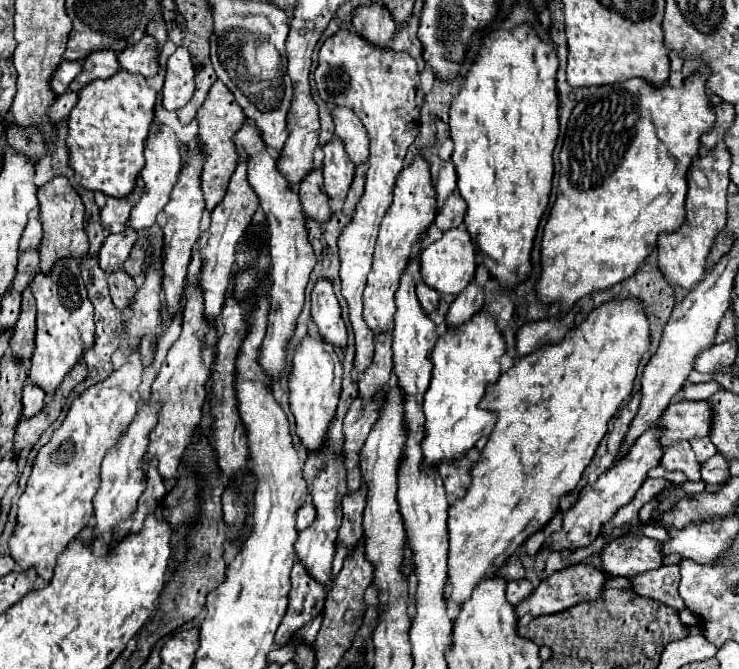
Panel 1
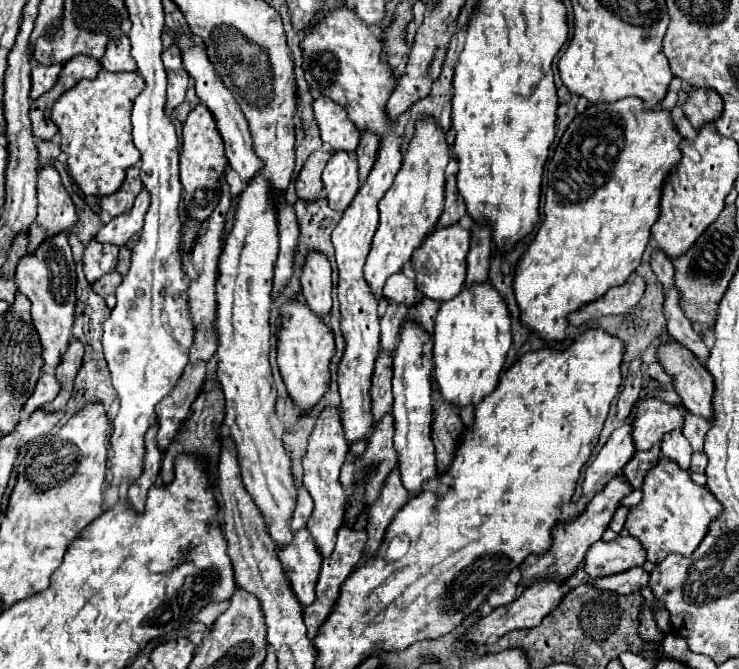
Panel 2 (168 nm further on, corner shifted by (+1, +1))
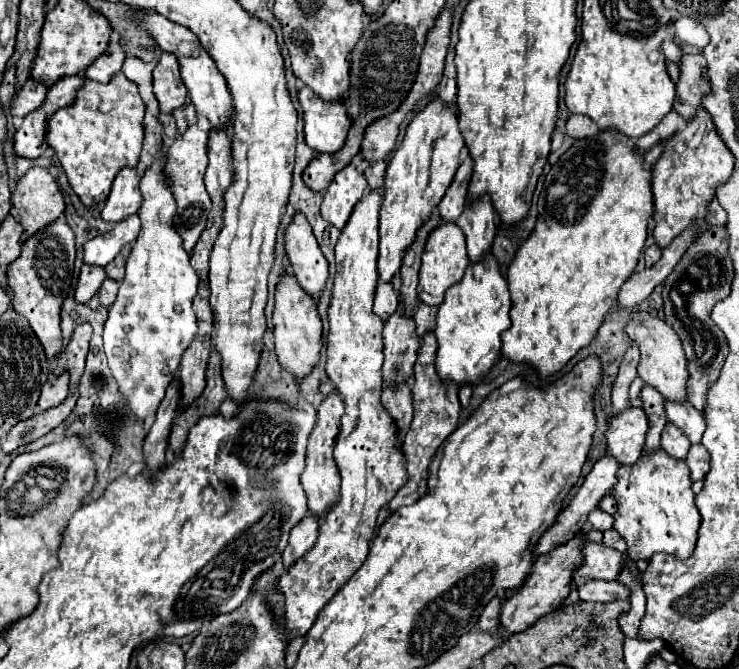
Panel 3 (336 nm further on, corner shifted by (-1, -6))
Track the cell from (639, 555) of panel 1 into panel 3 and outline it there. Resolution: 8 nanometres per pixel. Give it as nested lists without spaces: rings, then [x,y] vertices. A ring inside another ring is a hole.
[[[590,542],[584,546],[584,564],[574,572],[576,584],[590,580],[616,580],[624,568],[624,554],[604,544]]]

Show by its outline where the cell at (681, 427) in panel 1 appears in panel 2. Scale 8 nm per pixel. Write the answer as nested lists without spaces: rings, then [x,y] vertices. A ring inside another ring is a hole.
[[[654,397],[640,401],[632,411],[632,439],[636,451],[648,451],[654,443],[662,441],[664,433],[680,429],[682,419],[682,405],[664,405]]]

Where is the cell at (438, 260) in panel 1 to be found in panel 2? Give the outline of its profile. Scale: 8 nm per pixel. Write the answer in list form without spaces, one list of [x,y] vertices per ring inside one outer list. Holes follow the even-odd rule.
[[[458,223],[448,227],[436,227],[428,233],[424,243],[412,255],[412,265],[416,271],[416,287],[424,297],[436,301],[448,301],[456,297],[466,279],[466,255],[470,249],[470,233],[462,229]]]

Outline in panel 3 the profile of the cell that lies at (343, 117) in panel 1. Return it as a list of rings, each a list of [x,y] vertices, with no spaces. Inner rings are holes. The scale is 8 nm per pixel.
[[[308,86],[300,88],[298,98],[304,108],[306,144],[310,144],[316,152],[338,152],[346,144],[350,130],[346,106],[338,102],[324,102]]]

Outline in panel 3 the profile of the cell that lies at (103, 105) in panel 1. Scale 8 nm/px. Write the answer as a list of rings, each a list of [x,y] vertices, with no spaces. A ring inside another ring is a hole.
[[[120,72],[108,84],[86,80],[78,90],[76,102],[50,116],[46,142],[56,150],[70,186],[84,206],[104,204],[116,174],[126,166],[134,168],[138,164],[144,112],[146,104],[138,94],[138,84]]]

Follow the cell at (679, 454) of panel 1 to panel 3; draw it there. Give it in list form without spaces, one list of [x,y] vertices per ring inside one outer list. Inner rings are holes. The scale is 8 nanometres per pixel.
[[[668,422],[666,430],[662,432],[662,450],[676,460],[684,460],[690,450],[690,440],[682,434],[680,428]]]

